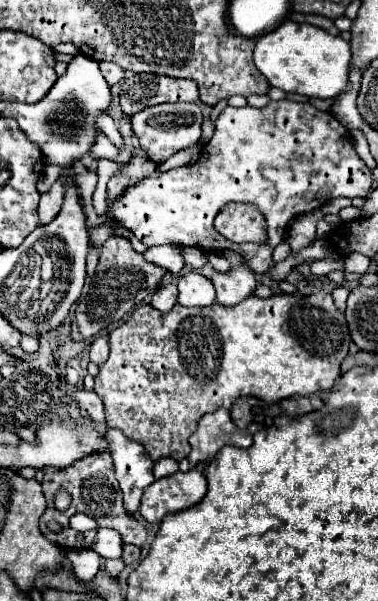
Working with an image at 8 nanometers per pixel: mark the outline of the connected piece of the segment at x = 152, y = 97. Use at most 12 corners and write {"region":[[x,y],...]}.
{"region":[[148,73],[126,75],[124,115],[150,105],[196,103],[196,81]]}

